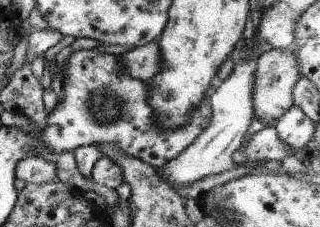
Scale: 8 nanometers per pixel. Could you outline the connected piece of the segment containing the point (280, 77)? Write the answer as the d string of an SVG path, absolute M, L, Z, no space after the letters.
M293 45L286 48L272 48L263 52L257 60L256 76L253 88L254 117L269 123L271 119L279 119L285 110L293 104L292 89L300 80L300 71Z

